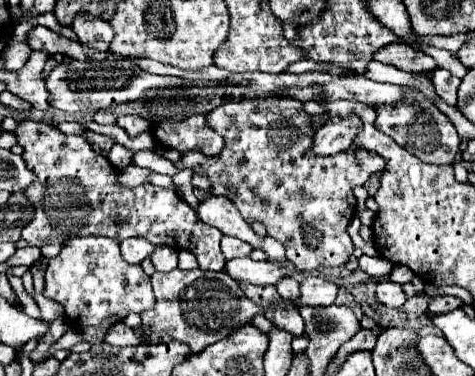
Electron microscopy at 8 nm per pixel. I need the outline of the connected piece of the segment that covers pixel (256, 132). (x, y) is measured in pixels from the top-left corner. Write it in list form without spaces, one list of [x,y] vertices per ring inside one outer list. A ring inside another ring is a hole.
[[[244,99],[244,101],[228,101],[216,107],[210,117],[208,125],[224,137],[224,149],[216,157],[206,157],[198,151],[182,155],[176,163],[178,169],[196,167],[196,173],[204,173],[212,179],[212,193],[228,197],[242,217],[252,221],[262,221],[266,225],[268,235],[278,239],[286,247],[286,259],[298,271],[314,271],[318,267],[340,267],[352,255],[352,241],[348,235],[348,223],[356,211],[356,197],[352,189],[356,185],[364,185],[372,173],[384,169],[386,161],[370,151],[344,151],[330,157],[316,157],[310,153],[312,145],[312,123],[310,117],[304,113],[302,103],[294,99]]]

